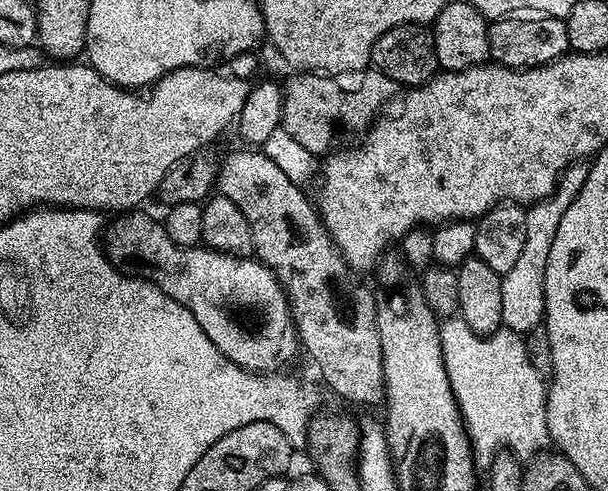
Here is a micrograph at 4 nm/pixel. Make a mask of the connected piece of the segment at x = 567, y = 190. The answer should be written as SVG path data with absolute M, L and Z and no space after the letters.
M583 164L570 166L559 177L555 191L548 198L534 203L527 210L525 224L525 245L521 247L521 257L517 264L502 275L501 284L501 316L506 329L520 335L536 328L544 321L547 312L547 297L545 296L545 264L549 264L549 248L553 248L553 236L557 236L557 228L561 228L561 216L569 209L569 204L577 200L581 188L585 188L588 167Z

